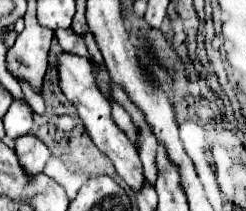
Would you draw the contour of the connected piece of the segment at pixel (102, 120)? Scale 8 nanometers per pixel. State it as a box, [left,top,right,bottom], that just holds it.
[56,51,144,191]

